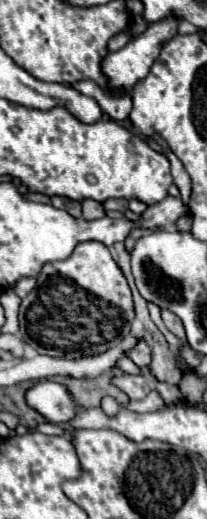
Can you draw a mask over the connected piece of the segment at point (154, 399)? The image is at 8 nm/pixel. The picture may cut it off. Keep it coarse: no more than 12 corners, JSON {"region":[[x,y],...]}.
{"region":[[157,390],[127,408],[135,412],[165,410],[167,404]]}

